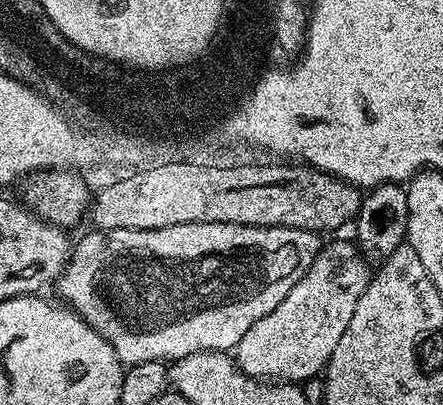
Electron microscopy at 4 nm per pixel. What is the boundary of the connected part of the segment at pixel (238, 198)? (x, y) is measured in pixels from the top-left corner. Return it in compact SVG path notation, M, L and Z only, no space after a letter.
M286 162L277 164L270 169L266 166L248 167L238 171L215 171L207 168L174 167L172 164L153 165L151 167L140 167L137 172L131 172L128 176L123 176L120 180L115 180L112 184L107 184L99 193L94 193L89 204L89 218L96 229L108 232L109 230L161 230L165 226L185 226L186 224L196 224L197 222L225 222L226 224L240 224L241 226L261 226L262 228L296 228L297 230L309 230L326 234L334 228L339 228L342 224L350 225L355 217L359 215L359 207L363 201L360 189L354 184L344 184L342 180L337 180L333 176L328 176L325 172L318 172L316 168L306 166L296 166L294 163Z

